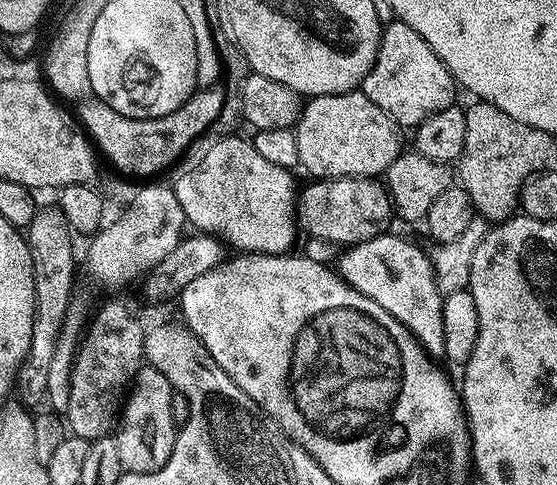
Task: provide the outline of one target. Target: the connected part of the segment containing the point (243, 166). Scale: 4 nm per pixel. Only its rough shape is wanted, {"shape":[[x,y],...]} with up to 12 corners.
{"shape":[[246,136],[173,181],[186,224],[247,255],[297,234],[292,170]]}

